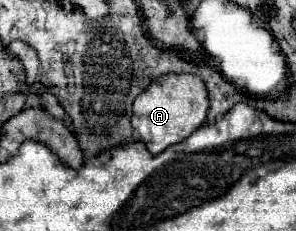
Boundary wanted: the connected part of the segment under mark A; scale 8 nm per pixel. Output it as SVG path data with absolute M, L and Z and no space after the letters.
M165 75L153 81L153 85L135 99L131 127L139 135L139 141L153 153L163 153L169 145L185 141L197 131L207 117L209 101L205 83L195 75Z

